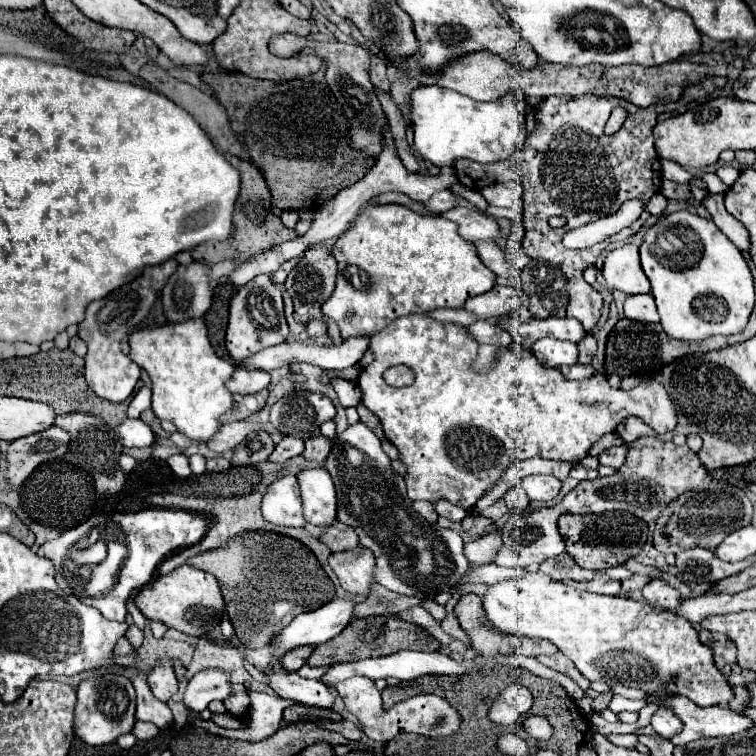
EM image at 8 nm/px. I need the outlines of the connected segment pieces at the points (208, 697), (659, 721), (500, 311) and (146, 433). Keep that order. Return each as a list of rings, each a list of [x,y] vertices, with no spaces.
[[[222,670],[198,672],[184,690],[184,706],[192,712],[202,712],[212,700],[230,696],[230,676]]]
[[[660,708],[652,716],[652,728],[664,738],[672,738],[672,736],[680,734],[684,726],[682,726],[682,720],[670,708],[668,710]]]
[[[494,286],[490,292],[470,298],[464,304],[464,310],[482,318],[482,320],[496,320],[504,314],[514,312],[520,304],[524,304],[528,296],[522,290],[516,290],[512,286]]]
[[[126,420],[120,426],[116,426],[116,436],[122,440],[122,446],[126,448],[148,448],[154,444],[154,434],[148,424],[142,420]]]

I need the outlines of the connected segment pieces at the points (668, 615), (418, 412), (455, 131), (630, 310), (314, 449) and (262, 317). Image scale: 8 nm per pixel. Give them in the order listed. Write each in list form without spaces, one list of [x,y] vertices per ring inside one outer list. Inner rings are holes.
[[[526,568],[520,578],[490,584],[482,602],[488,622],[498,632],[550,640],[590,682],[600,680],[650,692],[664,688],[688,696],[698,706],[726,706],[732,698],[730,684],[714,666],[712,650],[700,644],[686,618],[670,610],[658,610],[632,598],[572,590],[538,568]]]
[[[408,314],[392,320],[384,330],[370,338],[370,350],[374,352],[374,362],[362,368],[362,376],[358,378],[362,404],[380,418],[386,438],[398,448],[400,460],[408,468],[404,480],[412,500],[432,502],[434,498],[446,498],[456,506],[470,510],[512,464],[532,456],[578,464],[604,434],[616,432],[622,418],[630,414],[642,418],[656,434],[672,432],[676,426],[674,404],[658,382],[644,382],[630,392],[624,392],[622,388],[610,388],[606,374],[596,374],[594,378],[580,382],[568,380],[560,370],[538,364],[530,350],[516,352],[514,348],[500,348],[490,372],[478,374],[472,368],[478,356],[478,342],[466,334],[464,326],[444,324],[428,314]],[[396,364],[414,370],[414,384],[394,388],[384,382],[384,370]],[[484,460],[492,460],[492,468],[486,468]]]
[[[422,86],[412,94],[412,128],[414,128],[414,154],[418,158],[428,160],[430,164],[454,166],[456,160],[468,158],[474,162],[498,162],[508,160],[514,152],[518,152],[526,142],[526,112],[528,102],[522,92],[506,92],[500,100],[494,102],[478,102],[460,92],[442,88],[442,86]]]
[[[652,294],[628,296],[624,302],[624,316],[636,322],[658,322],[658,310]]]
[[[322,434],[314,436],[314,438],[308,438],[302,456],[308,458],[308,460],[324,460],[330,452],[330,446],[332,446],[332,440],[322,436]]]
[[[266,274],[254,278],[250,284],[242,286],[236,296],[232,298],[230,304],[230,320],[228,320],[228,330],[226,330],[226,348],[228,354],[240,362],[248,358],[250,354],[276,346],[286,342],[290,336],[290,328],[284,318],[284,308],[282,308],[282,292],[278,286],[274,286]]]

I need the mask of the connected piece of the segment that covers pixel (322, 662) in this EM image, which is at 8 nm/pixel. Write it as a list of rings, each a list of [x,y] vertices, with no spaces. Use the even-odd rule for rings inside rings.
[[[370,616],[362,620],[354,620],[330,642],[324,642],[322,646],[316,646],[312,656],[308,658],[310,666],[330,666],[338,662],[350,662],[350,660],[362,660],[362,658],[376,658],[394,654],[398,650],[422,650],[422,652],[436,652],[436,640],[426,630],[406,630],[406,628],[420,628],[412,622],[404,622],[398,618],[388,616]],[[380,628],[404,628],[404,630],[380,630]]]

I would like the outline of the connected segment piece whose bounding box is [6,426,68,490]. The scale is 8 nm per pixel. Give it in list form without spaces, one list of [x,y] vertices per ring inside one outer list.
[[[58,426],[10,442],[6,450],[6,480],[10,488],[20,488],[42,462],[60,458],[66,452],[66,446],[68,434]]]

